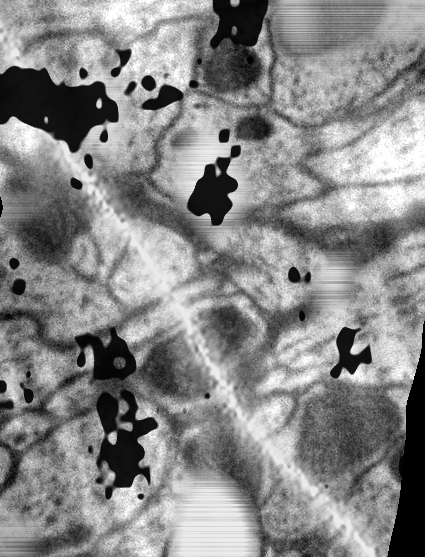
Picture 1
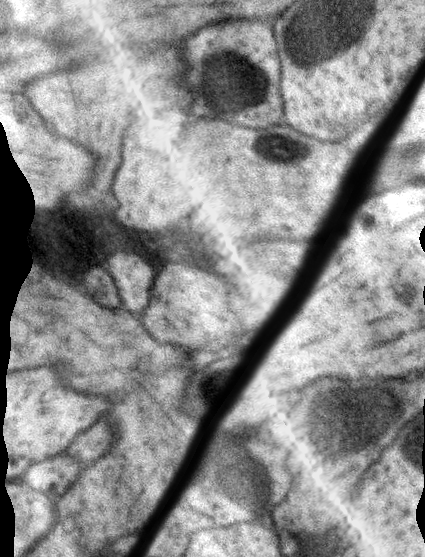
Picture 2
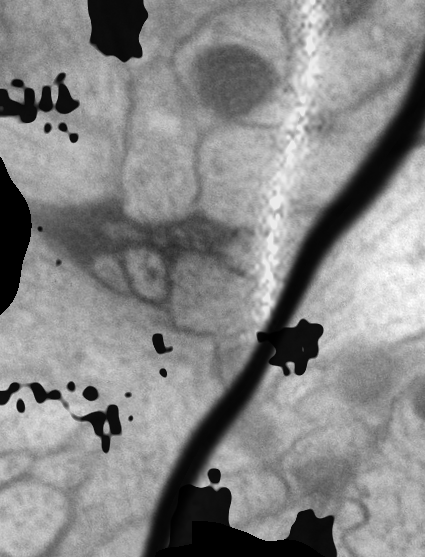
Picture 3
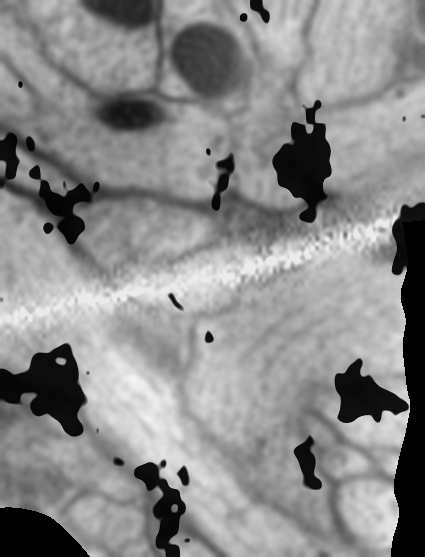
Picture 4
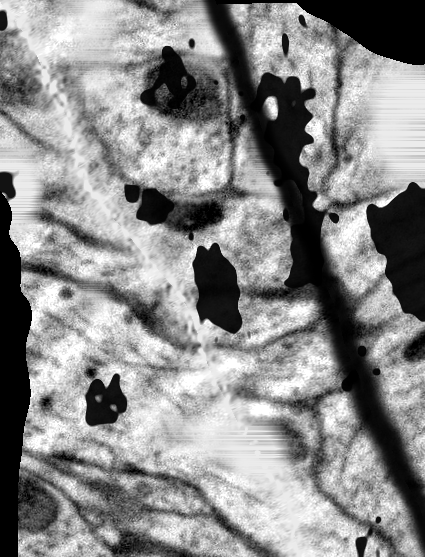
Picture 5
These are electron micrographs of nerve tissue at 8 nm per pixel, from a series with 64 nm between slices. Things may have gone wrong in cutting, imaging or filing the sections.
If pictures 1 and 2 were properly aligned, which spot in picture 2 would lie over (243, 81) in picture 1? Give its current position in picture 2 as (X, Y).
(257, 102)

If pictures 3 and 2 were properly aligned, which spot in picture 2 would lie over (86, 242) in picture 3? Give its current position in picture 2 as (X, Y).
(76, 250)

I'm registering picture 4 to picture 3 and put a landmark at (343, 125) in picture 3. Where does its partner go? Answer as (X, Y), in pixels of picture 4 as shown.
(101, 113)

